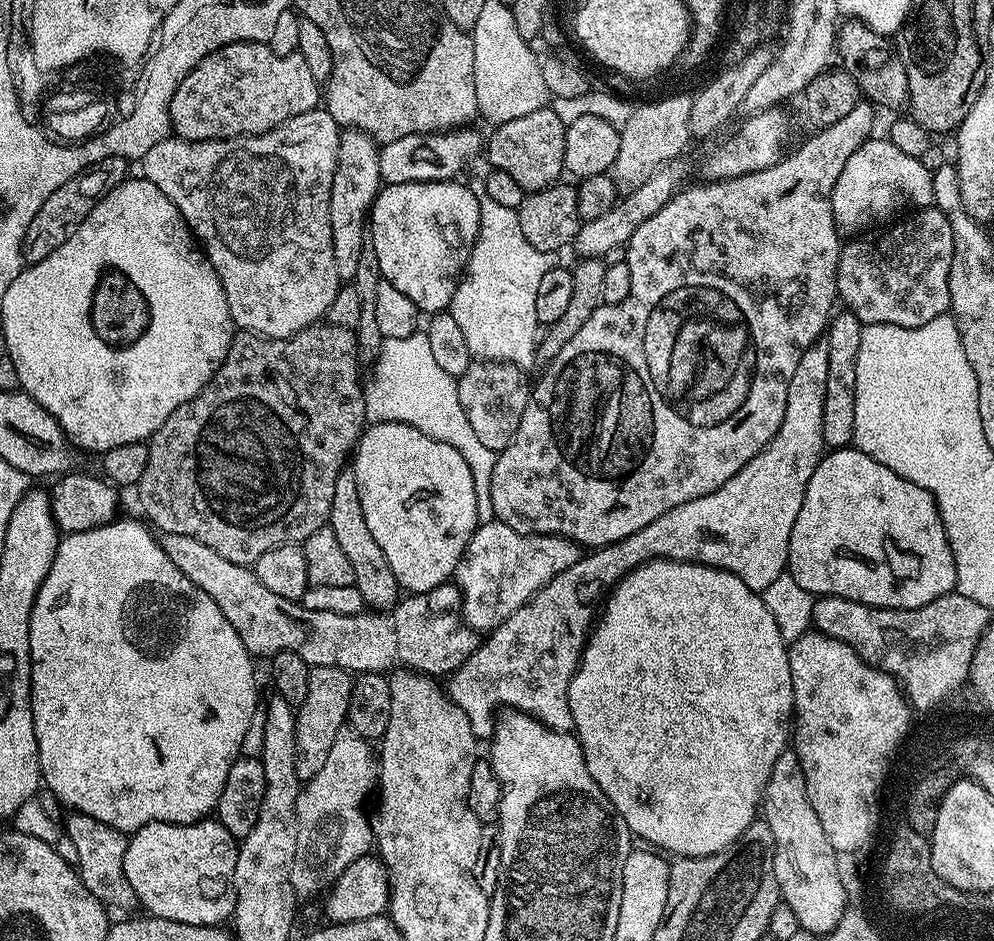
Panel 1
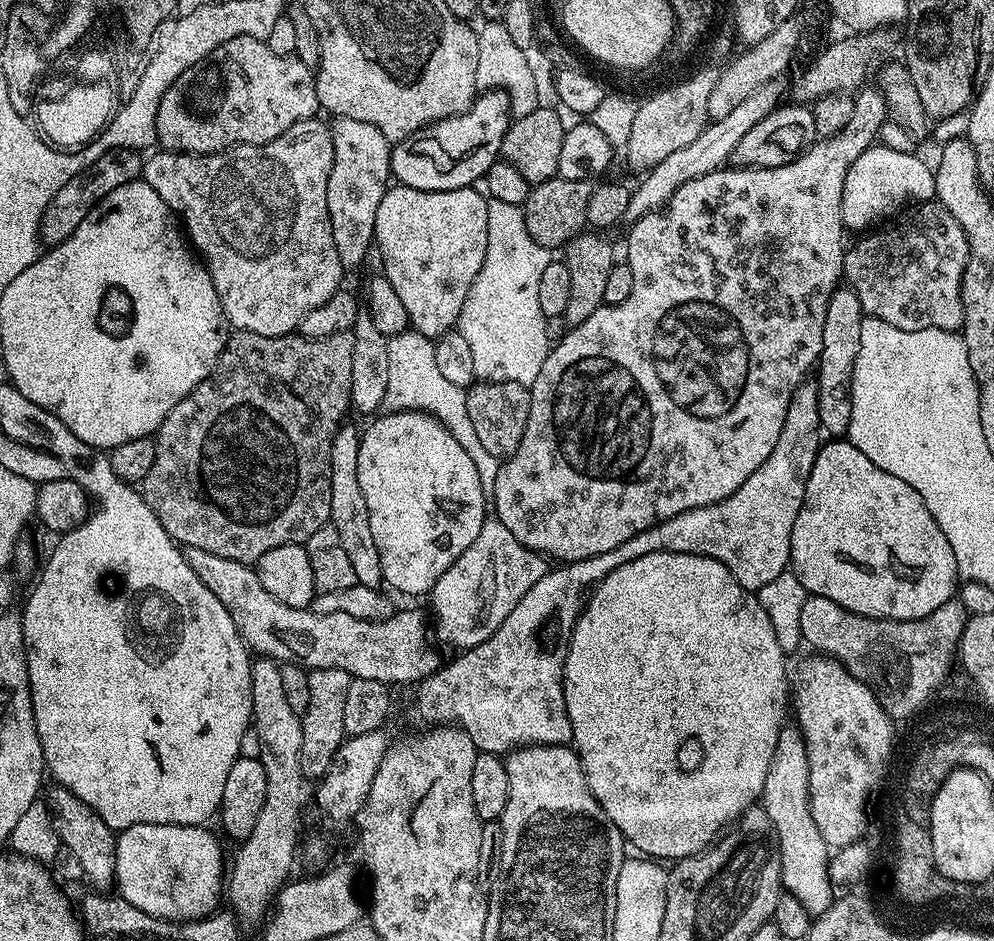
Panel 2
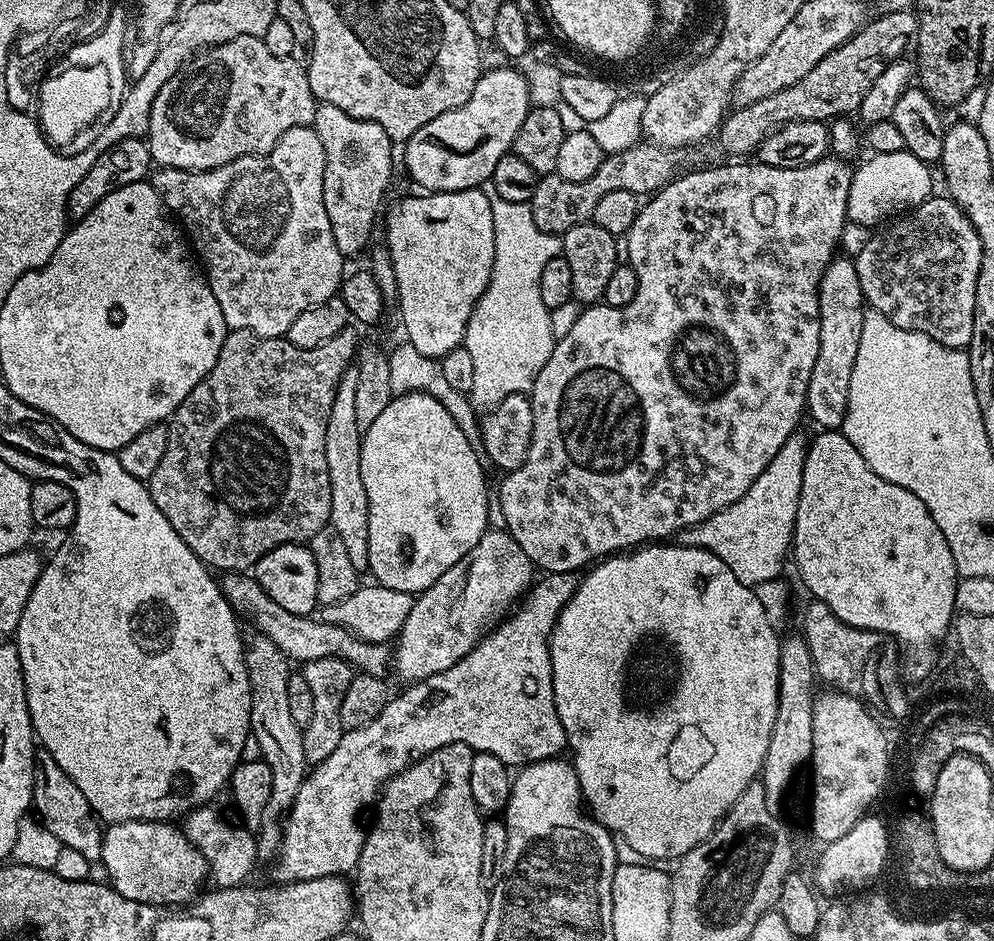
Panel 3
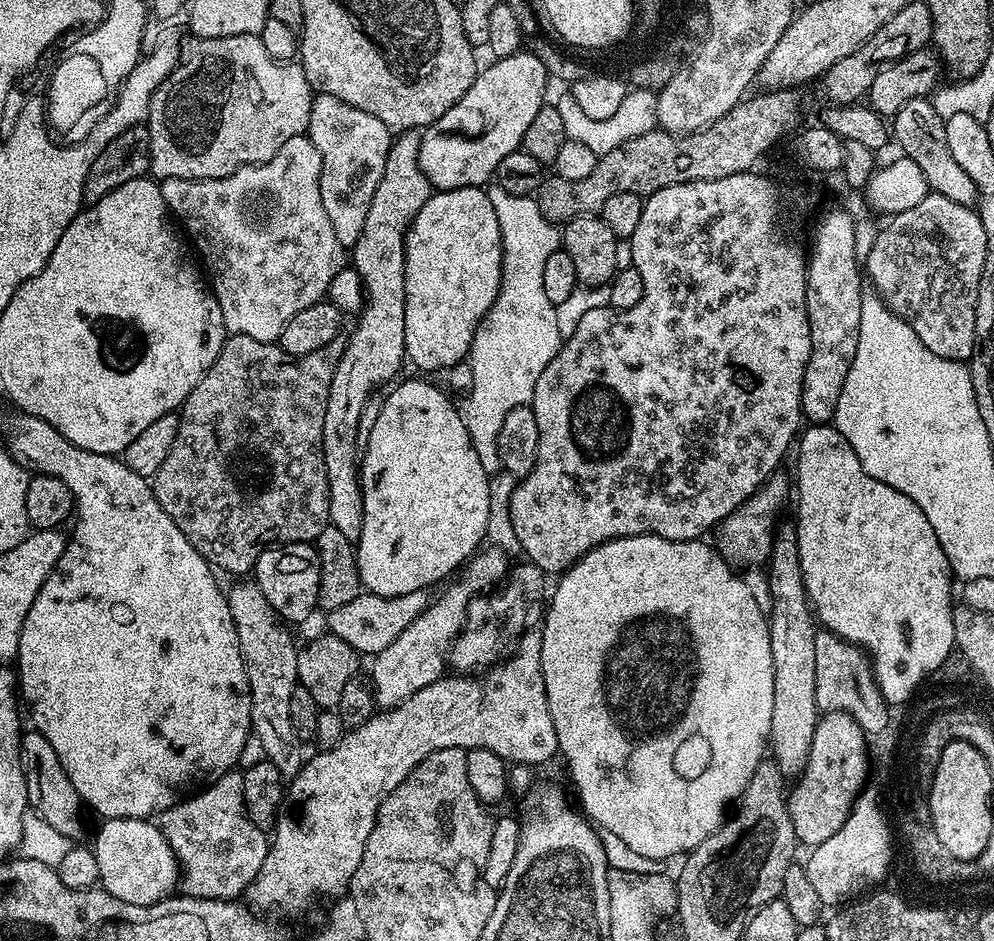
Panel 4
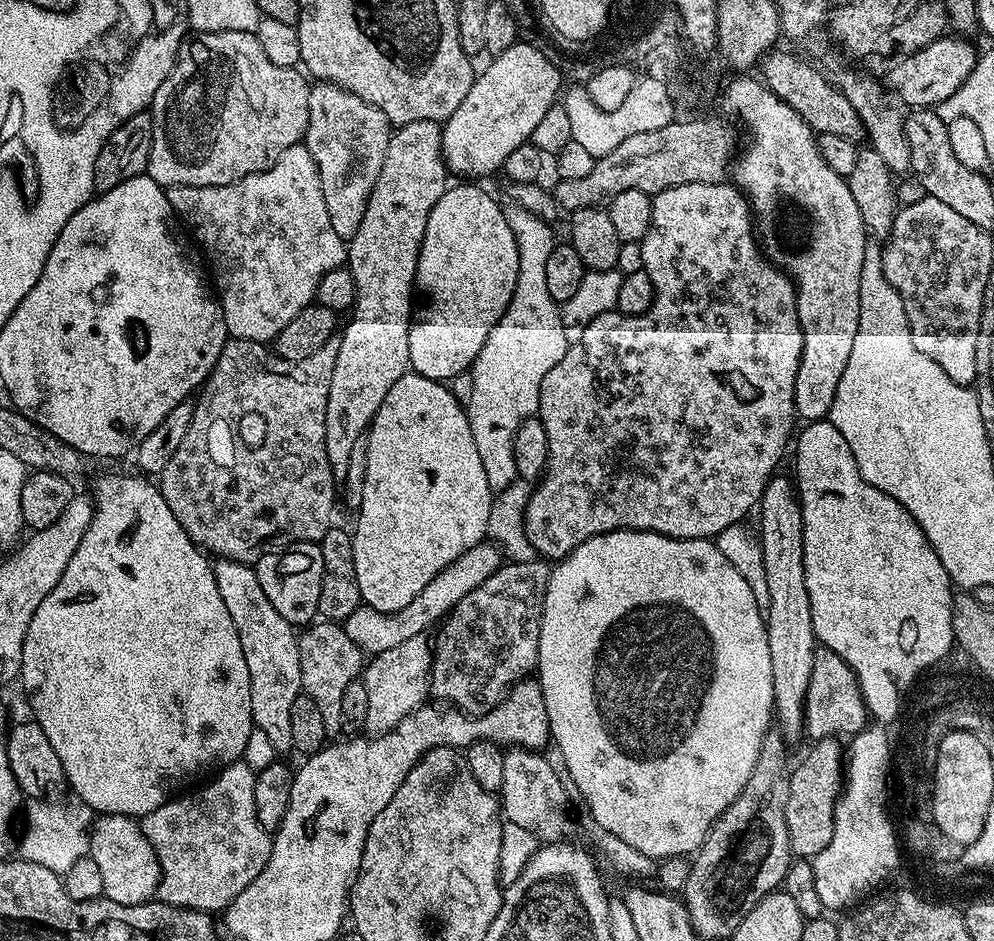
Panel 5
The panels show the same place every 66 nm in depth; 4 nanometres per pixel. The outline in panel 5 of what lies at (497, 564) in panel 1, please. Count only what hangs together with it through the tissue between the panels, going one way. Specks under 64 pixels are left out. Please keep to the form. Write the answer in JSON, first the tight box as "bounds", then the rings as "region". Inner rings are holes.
{"bounds":[362,635,432,734],"region":[[[427,635],[406,638],[402,646],[390,646],[390,650],[375,653],[367,661],[362,673],[369,707],[366,710],[363,727],[372,731],[369,733],[379,734],[398,726],[398,722],[402,722],[406,714],[410,714],[415,708],[425,703],[430,692],[431,675],[432,644]]]}

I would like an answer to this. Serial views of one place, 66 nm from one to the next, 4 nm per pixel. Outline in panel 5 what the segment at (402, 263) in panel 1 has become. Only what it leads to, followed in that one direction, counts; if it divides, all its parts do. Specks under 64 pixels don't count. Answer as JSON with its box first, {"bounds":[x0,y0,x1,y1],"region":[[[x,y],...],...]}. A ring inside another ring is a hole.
{"bounds":[410,182,518,382],"region":[[[460,182],[457,188],[445,187],[442,198],[434,202],[434,210],[430,210],[430,218],[426,218],[426,232],[422,234],[420,243],[420,253],[418,254],[418,264],[416,266],[416,286],[415,291],[424,299],[424,305],[415,309],[410,326],[410,368],[417,372],[419,376],[425,376],[431,380],[447,382],[454,378],[454,374],[462,374],[469,371],[472,364],[478,358],[490,330],[502,318],[502,314],[510,304],[510,298],[514,294],[514,286],[518,282],[518,246],[514,242],[514,232],[504,218],[504,208],[496,205],[496,200],[488,192],[483,192],[480,188],[475,188],[475,183]]]}

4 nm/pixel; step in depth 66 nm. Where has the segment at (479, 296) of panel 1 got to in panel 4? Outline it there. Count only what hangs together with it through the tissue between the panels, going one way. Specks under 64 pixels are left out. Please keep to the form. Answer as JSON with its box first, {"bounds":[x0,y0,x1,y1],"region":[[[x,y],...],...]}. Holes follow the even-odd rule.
{"bounds":[462,182,562,474],"region":[[[494,182],[487,185],[486,191],[490,206],[494,206],[494,214],[498,218],[498,230],[502,234],[502,278],[498,298],[494,298],[494,306],[490,306],[490,310],[484,315],[472,339],[470,363],[474,370],[474,390],[466,397],[465,404],[468,405],[463,405],[462,415],[466,430],[470,434],[470,442],[474,442],[474,450],[478,450],[482,470],[496,474],[502,468],[496,443],[506,416],[515,407],[531,405],[534,386],[538,386],[542,370],[550,366],[562,343],[557,327],[556,305],[550,302],[550,298],[546,298],[546,290],[542,287],[542,273],[550,254],[561,251],[562,232],[557,225],[544,217],[533,197],[510,194]]]}

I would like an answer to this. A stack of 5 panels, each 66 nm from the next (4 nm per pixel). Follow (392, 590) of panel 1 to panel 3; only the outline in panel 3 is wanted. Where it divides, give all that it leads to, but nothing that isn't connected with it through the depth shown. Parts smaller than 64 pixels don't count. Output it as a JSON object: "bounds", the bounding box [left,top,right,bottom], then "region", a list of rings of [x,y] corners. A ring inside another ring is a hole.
{"bounds":[326,366,370,570],"region":[[[349,366],[338,382],[338,390],[334,394],[334,406],[330,406],[330,418],[326,418],[326,466],[330,470],[330,510],[332,519],[330,526],[338,530],[346,551],[354,566],[364,570],[368,566],[368,539],[370,538],[370,522],[368,521],[368,499],[366,485],[362,483],[362,435],[357,427],[354,401],[357,393],[358,374],[355,367]]]}

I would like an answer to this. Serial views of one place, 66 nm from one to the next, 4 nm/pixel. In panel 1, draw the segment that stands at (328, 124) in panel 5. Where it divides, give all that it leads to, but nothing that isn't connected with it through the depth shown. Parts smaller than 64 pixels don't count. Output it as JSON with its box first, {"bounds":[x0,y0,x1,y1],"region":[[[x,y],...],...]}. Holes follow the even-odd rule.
{"bounds":[330,128,382,278],"region":[[[349,128],[341,131],[338,166],[334,170],[334,186],[330,186],[330,230],[334,238],[334,266],[338,266],[338,274],[341,278],[352,278],[358,268],[363,240],[366,237],[366,214],[371,213],[372,203],[376,201],[376,196],[382,187],[378,166],[380,150],[381,145],[362,130]]]}

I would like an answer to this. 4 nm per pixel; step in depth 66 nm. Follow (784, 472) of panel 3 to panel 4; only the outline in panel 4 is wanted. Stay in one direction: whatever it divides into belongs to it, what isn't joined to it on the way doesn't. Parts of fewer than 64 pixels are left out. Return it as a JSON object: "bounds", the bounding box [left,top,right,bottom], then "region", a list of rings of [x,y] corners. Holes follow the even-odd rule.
{"bounds":[714,474,790,570],"region":[[[773,474],[745,504],[738,506],[715,529],[714,547],[722,559],[740,570],[759,569],[767,565],[772,549],[772,538],[781,519],[780,511],[790,500],[790,480],[781,474]]]}

